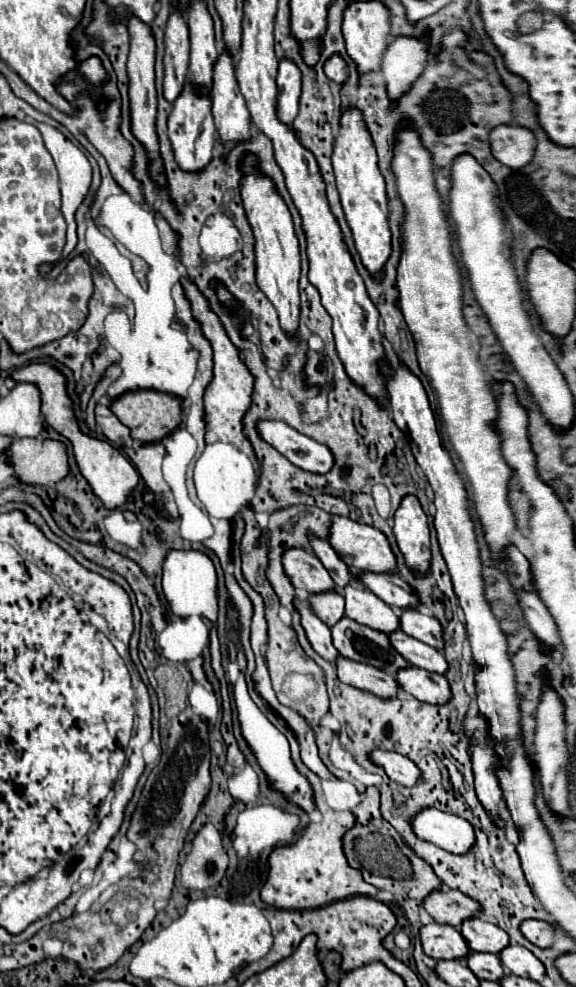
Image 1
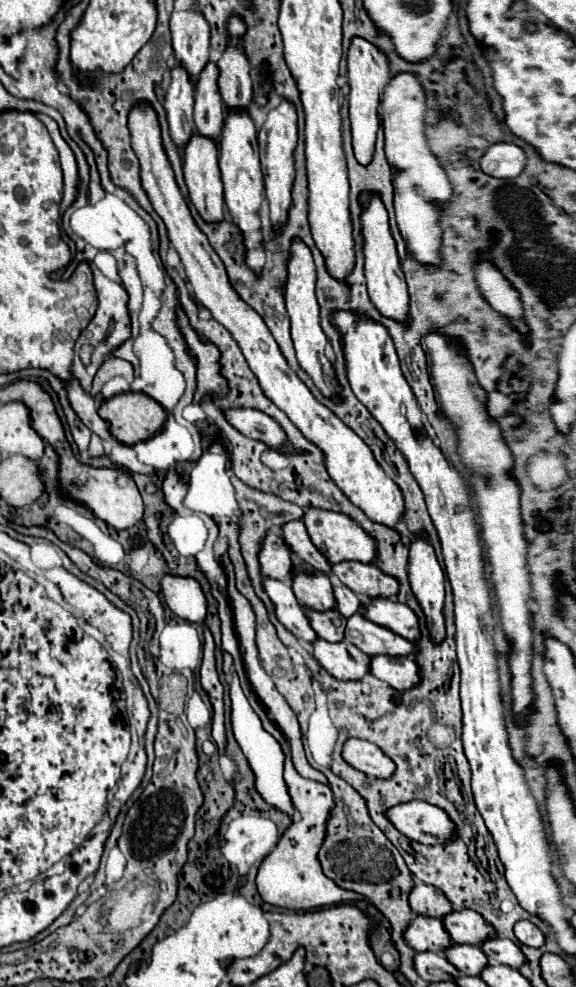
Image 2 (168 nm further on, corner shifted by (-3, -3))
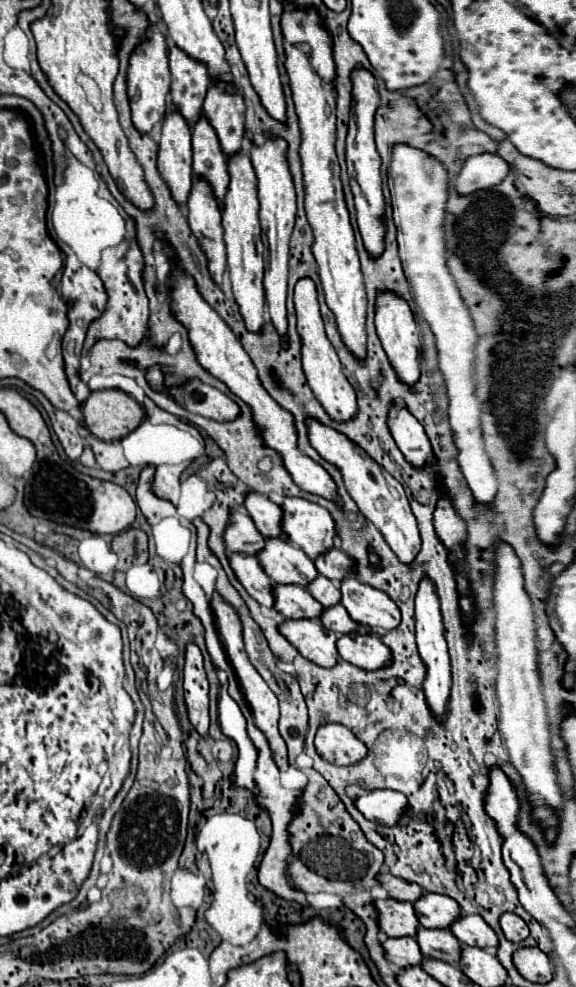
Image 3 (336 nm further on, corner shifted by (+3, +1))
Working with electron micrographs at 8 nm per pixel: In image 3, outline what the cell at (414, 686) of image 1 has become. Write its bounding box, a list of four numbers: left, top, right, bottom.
[337,634,391,670]

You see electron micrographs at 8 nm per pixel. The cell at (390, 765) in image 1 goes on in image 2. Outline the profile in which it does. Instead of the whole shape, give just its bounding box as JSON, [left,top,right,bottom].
[343,738,395,778]

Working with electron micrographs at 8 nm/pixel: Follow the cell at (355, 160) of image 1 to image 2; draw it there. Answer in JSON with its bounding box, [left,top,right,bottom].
[357,190,409,322]

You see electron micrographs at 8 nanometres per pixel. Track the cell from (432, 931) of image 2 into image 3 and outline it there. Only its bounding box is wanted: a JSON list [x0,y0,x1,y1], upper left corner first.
[373,900,419,938]

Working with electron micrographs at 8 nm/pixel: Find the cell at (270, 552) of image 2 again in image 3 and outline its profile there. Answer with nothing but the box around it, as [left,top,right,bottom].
[225,508,265,556]

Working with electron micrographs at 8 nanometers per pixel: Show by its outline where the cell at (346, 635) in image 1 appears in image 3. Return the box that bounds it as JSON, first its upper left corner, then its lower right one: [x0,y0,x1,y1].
[273,584,323,618]

